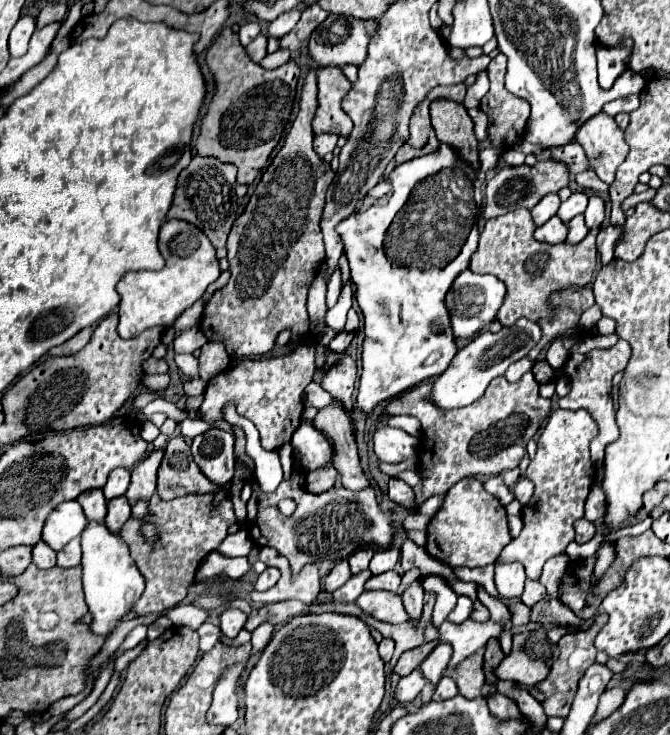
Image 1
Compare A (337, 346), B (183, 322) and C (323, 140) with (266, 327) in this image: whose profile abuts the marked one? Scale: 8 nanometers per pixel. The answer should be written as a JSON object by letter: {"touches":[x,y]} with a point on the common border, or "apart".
{"A":"apart","B":{"touches":[202,313]},"C":{"touches":[314,148]}}

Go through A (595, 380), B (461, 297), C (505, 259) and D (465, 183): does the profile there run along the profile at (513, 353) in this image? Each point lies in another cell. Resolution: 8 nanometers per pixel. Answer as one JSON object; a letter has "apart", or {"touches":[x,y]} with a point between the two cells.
{"A":"apart","B":{"touches":[478,332]},"C":{"touches":[519,319]},"D":{"touches":[447,367]}}

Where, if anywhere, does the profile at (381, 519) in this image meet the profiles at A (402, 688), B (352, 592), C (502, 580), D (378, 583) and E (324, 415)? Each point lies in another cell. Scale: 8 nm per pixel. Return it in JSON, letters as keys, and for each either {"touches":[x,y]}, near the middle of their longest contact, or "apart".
{"A":"apart","B":"apart","C":"apart","D":"apart","E":{"touches":[355,491]}}

